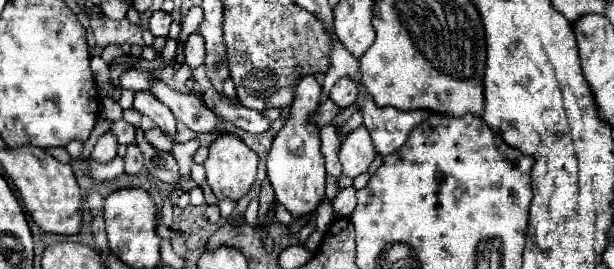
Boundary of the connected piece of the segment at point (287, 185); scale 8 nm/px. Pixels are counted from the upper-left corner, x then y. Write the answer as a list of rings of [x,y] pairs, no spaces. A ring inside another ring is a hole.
[[[312,74],[304,76],[300,80],[300,84],[296,86],[294,102],[290,106],[290,114],[288,114],[284,126],[280,128],[280,132],[274,136],[270,152],[268,152],[268,160],[266,160],[268,178],[272,182],[276,200],[278,200],[278,204],[286,206],[294,214],[294,218],[310,214],[324,196],[326,168],[324,168],[324,160],[322,160],[322,152],[320,152],[322,140],[318,140],[320,126],[310,122],[310,116],[320,106],[320,94],[322,94],[320,84],[316,82],[316,78]]]

